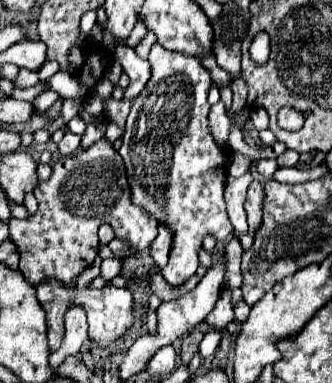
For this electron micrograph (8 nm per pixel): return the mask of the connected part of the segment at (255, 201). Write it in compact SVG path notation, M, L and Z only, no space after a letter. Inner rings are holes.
M253 180L247 192L245 210L247 210L247 222L249 222L249 234L253 236L257 228L261 226L261 208L263 208L263 184L259 180Z

